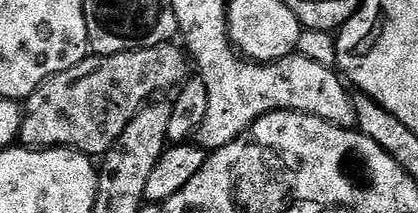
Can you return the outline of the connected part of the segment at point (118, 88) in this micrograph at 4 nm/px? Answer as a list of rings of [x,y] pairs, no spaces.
[[[176,44],[154,46],[153,48],[145,48],[144,50],[122,50],[119,54],[103,54],[102,56],[98,56],[99,58],[89,56],[85,59],[85,61],[83,61],[82,64],[73,67],[72,70],[66,70],[65,72],[55,75],[55,77],[49,79],[48,82],[43,83],[43,85],[39,87],[37,91],[38,96],[30,99],[29,105],[31,105],[31,108],[29,106],[26,109],[25,119],[22,126],[22,141],[27,141],[24,143],[31,148],[70,148],[73,150],[82,150],[83,153],[88,156],[103,154],[106,152],[106,150],[111,150],[113,148],[115,150],[117,143],[120,141],[120,139],[122,139],[133,119],[137,117],[138,114],[142,113],[144,107],[147,106],[152,99],[159,96],[154,96],[154,94],[159,94],[162,92],[162,90],[171,90],[174,88],[174,86],[179,88],[184,85],[185,79],[188,77],[187,54],[181,47],[175,45]]]

